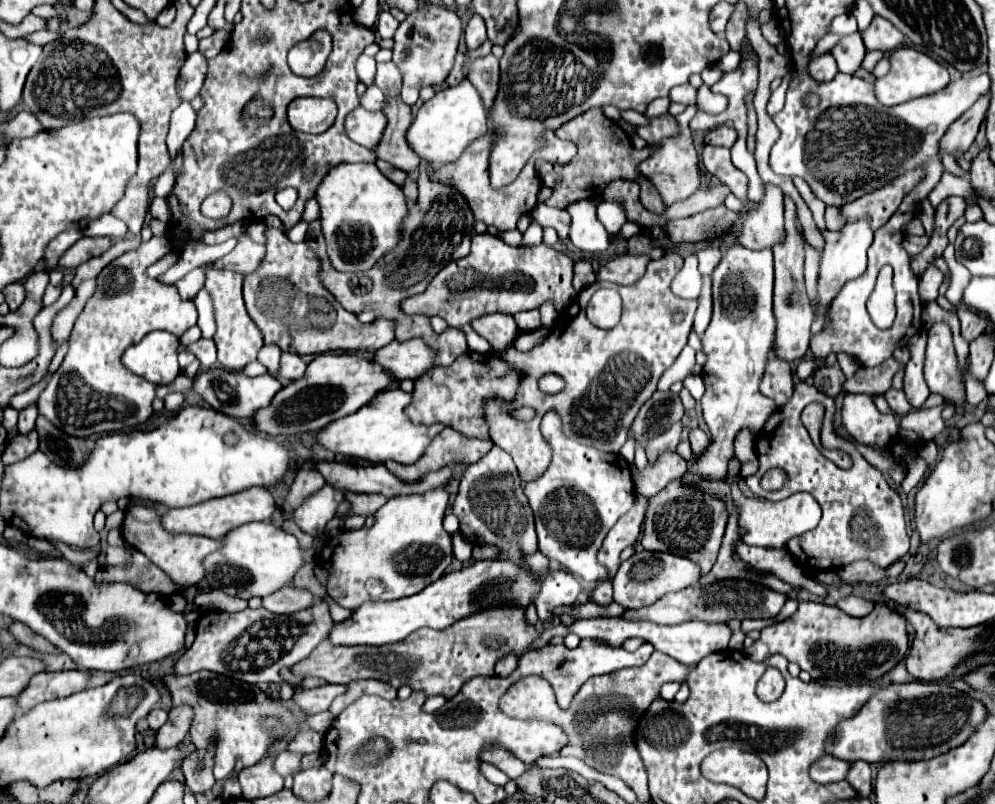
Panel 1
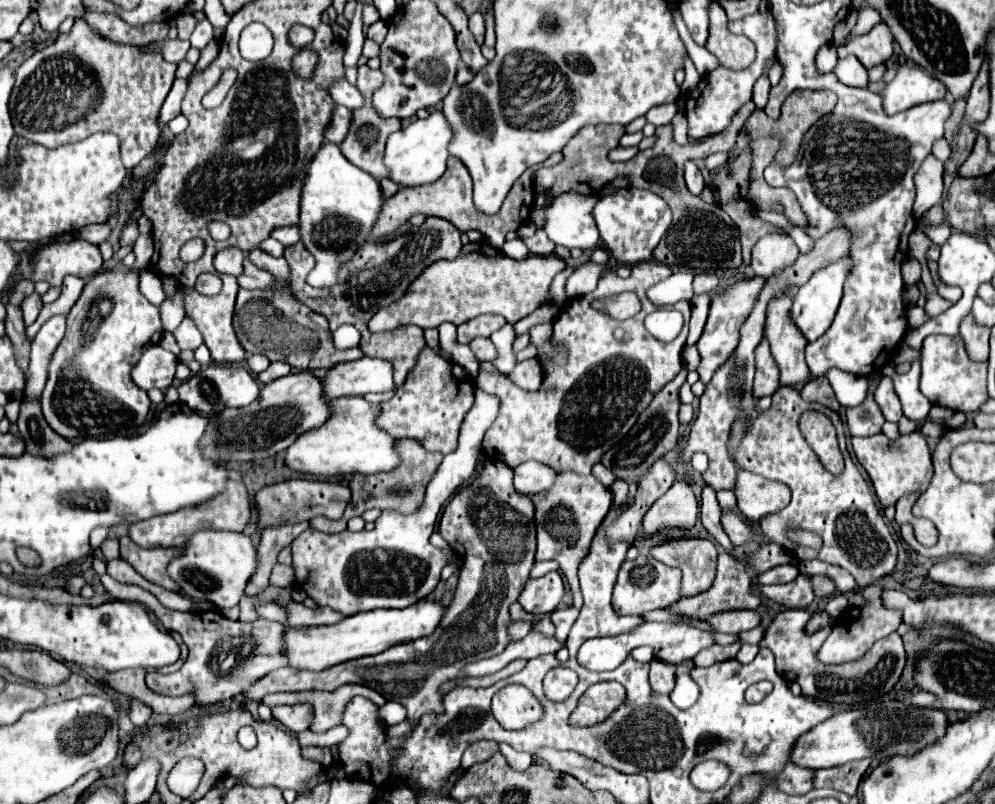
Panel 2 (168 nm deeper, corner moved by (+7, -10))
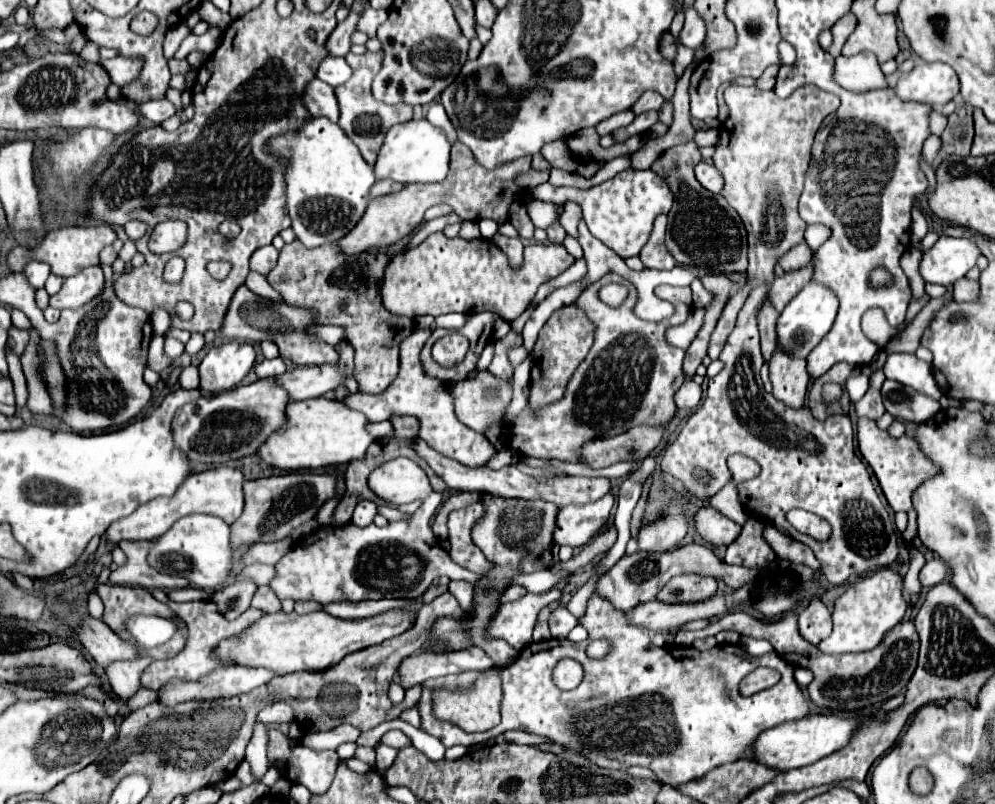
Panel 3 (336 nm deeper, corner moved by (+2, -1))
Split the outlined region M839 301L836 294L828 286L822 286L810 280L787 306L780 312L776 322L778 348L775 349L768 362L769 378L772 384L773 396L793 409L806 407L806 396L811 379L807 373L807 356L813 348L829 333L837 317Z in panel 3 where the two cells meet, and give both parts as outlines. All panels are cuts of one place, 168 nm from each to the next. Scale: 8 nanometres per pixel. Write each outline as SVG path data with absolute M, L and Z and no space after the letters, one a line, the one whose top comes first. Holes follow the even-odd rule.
M810 280L780 312L775 330L777 345L791 358L807 359L813 348L829 333L837 317L839 301L828 286Z
M778 347L768 362L773 396L793 409L806 407L811 379L806 359L791 358Z

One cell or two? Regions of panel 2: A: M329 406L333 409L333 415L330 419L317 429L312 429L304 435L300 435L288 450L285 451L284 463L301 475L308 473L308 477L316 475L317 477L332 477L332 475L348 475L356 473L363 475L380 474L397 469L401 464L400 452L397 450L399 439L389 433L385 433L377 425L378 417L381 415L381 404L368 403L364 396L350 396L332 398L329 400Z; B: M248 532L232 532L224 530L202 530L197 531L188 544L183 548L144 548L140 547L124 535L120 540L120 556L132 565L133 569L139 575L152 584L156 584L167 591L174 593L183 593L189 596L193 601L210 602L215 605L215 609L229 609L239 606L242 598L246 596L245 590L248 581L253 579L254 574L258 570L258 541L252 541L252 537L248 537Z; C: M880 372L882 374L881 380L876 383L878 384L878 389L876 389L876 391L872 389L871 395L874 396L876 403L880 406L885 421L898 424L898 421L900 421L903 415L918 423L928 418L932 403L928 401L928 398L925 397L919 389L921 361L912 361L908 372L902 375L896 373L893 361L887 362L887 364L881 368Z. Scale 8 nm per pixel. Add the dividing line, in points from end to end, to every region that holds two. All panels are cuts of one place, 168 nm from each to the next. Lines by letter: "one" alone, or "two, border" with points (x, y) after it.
A: one
B: two, border (183, 548), (180, 555), (167, 566), (167, 572), (182, 592)
C: two, border (882, 375), (888, 375), (892, 379), (893, 389), (903, 414)

